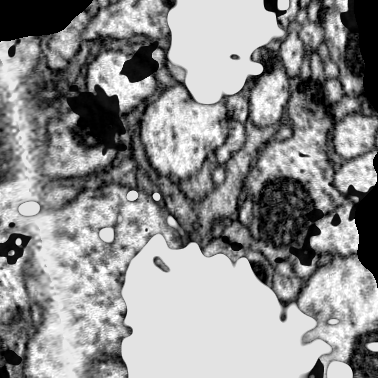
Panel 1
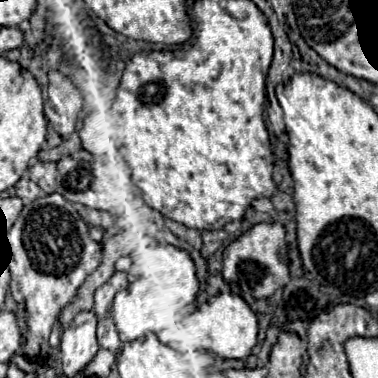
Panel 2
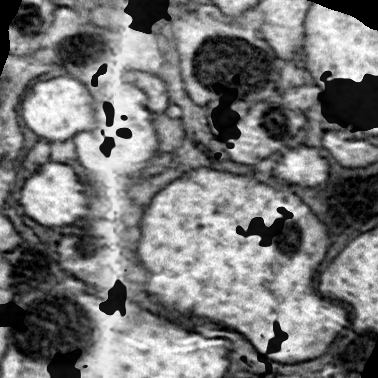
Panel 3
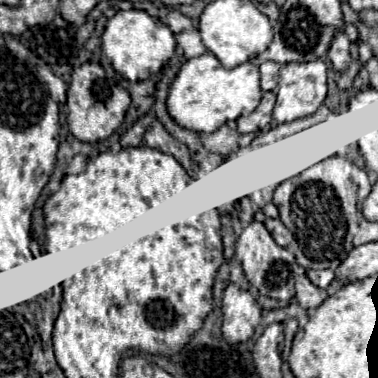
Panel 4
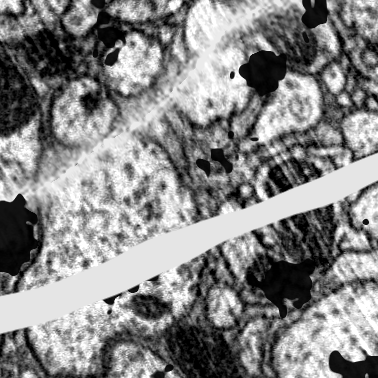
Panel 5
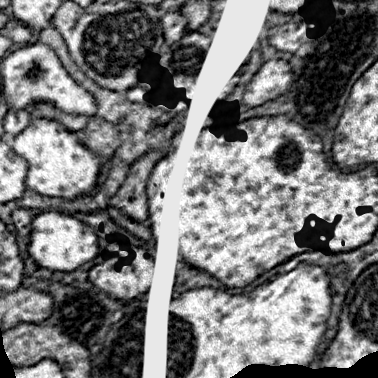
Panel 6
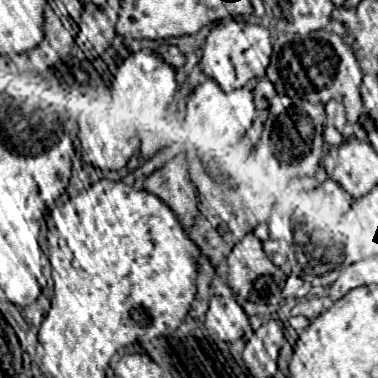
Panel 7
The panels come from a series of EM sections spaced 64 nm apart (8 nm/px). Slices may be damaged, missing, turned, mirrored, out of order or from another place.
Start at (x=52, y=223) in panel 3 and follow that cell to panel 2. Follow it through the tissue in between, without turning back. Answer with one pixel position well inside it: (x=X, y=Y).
(x=225, y=326)

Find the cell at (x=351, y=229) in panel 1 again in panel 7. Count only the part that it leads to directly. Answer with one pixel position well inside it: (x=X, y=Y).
(x=366, y=273)

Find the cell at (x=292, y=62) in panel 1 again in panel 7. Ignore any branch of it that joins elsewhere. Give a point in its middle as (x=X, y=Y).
(x=336, y=118)

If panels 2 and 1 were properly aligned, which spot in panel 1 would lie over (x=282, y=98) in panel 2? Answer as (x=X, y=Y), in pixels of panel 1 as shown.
(x=22, y=308)

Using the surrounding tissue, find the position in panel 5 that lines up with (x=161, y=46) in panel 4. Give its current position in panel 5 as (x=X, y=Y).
(x=152, y=61)

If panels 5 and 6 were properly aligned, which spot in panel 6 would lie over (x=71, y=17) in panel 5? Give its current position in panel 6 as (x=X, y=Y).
(x=34, y=314)

